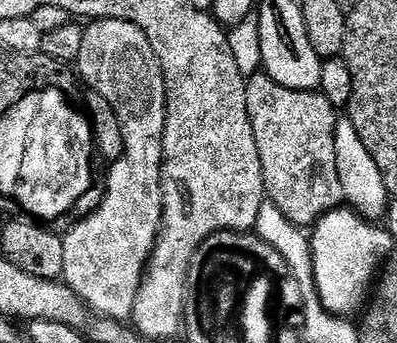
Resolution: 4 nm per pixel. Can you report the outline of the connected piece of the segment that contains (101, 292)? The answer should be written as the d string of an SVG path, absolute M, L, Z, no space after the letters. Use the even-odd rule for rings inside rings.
M102 19L93 21L84 28L83 47L75 62L75 70L86 83L86 88L97 91L110 103L121 123L125 151L109 167L109 180L105 183L101 204L86 219L74 222L65 231L63 238L64 282L76 292L90 310L102 319L125 321L135 309L139 297L141 278L149 266L149 255L157 243L163 217L163 189L161 170L163 169L163 133L165 132L165 80L161 67L153 58L153 51L145 33L134 23L122 19Z

